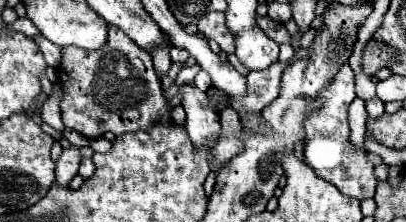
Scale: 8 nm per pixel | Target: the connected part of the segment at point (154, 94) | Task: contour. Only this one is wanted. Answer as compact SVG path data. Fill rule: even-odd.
M115 25L109 27L107 43L103 49L83 51L79 47L63 47L61 63L57 65L57 77L63 87L63 125L75 129L87 139L97 139L103 137L103 133L113 133L117 137L123 133L149 129L155 123L167 123L171 117L159 79L165 77L171 67L171 42L167 35L165 36L167 46L155 49L151 55L145 49L139 49L139 45L135 45L135 41L131 41L121 29L115 29Z

